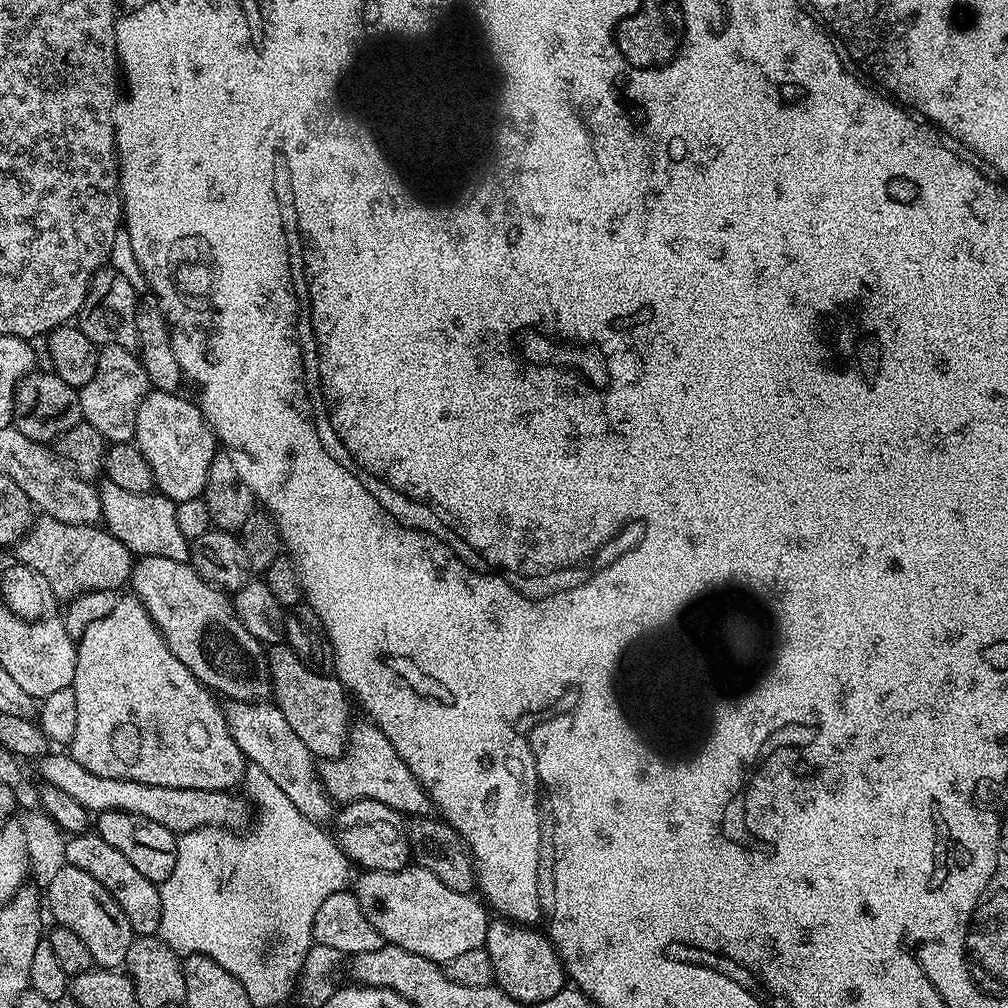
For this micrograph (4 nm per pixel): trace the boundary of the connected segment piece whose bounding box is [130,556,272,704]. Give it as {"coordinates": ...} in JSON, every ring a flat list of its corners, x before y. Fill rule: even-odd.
{"coordinates":[[157,556,139,557,132,565,130,588,164,635,174,658,189,668,205,688,221,697,229,696,229,701,245,704,264,702,272,696,265,645,246,630,236,613,233,597,203,580,191,563]]}

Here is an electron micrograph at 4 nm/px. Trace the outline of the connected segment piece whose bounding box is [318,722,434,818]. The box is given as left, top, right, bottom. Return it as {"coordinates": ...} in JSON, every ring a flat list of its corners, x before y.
{"coordinates":[[365,722,359,728,360,725,343,756,319,765,320,779,324,781,329,797,336,802,373,800,390,806,398,813,412,815,412,818,427,817,434,808,432,799,418,778,414,778,410,766,402,762,398,750,390,746,390,738,386,738,386,734,382,734,382,730,371,722]]}

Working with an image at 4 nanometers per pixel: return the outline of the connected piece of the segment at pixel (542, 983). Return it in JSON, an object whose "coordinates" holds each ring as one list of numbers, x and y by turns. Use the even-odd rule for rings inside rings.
{"coordinates":[[496,918,486,930,484,949,494,962,495,987,522,1006,534,1006,554,998,566,987,566,971,555,945,543,931,526,924,517,924,515,920]]}

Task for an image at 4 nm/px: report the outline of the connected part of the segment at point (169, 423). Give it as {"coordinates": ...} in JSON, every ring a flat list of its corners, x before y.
{"coordinates":[[149,391,138,408,134,443,150,462,154,484,169,500,189,500,203,493,218,441,199,407,175,392]]}

